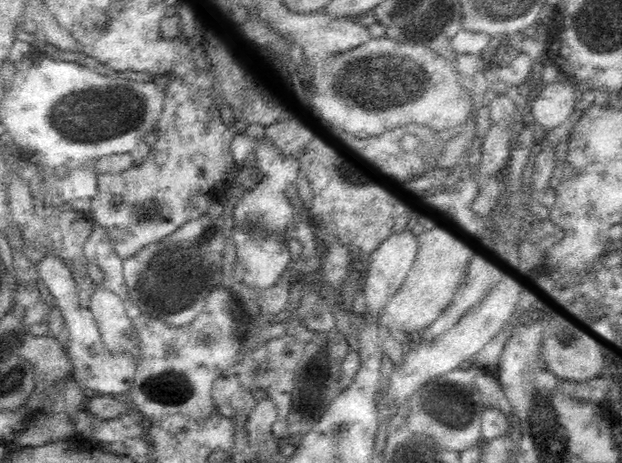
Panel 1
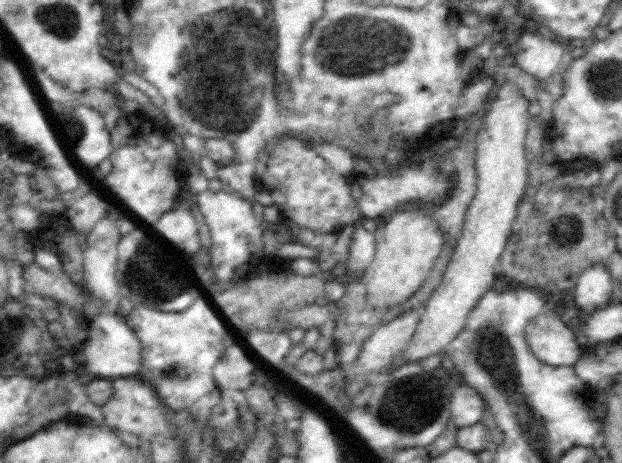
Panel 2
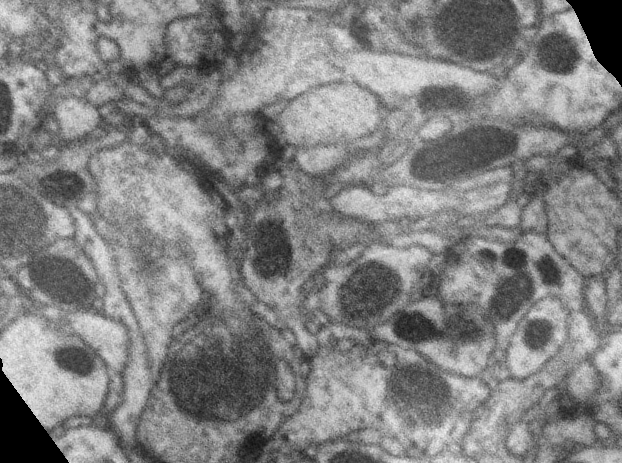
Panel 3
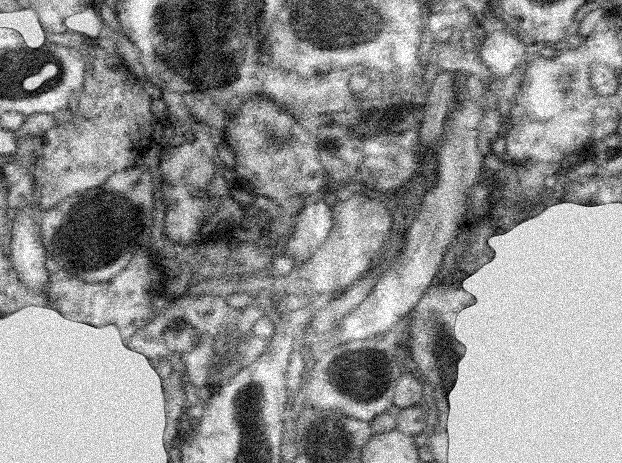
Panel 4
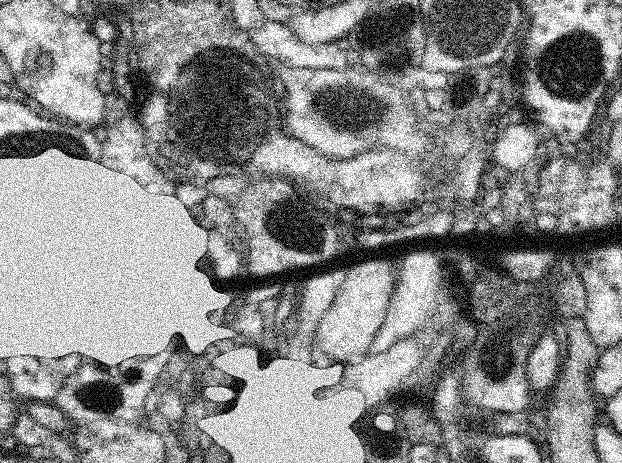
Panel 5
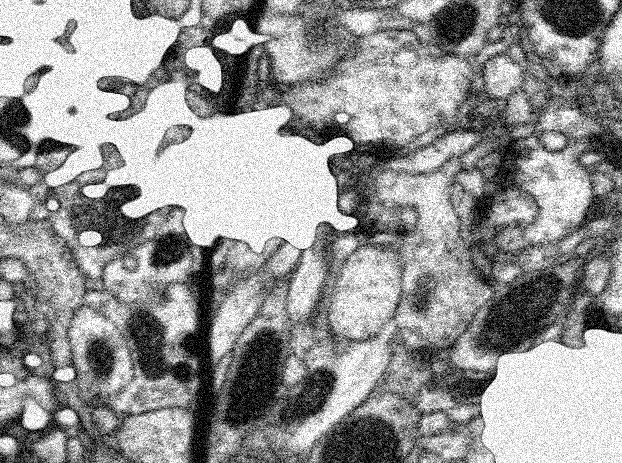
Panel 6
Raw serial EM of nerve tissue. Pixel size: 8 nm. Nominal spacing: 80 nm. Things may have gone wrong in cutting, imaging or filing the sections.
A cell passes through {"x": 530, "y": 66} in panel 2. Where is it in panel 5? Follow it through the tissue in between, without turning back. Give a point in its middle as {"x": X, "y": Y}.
{"x": 515, "y": 148}

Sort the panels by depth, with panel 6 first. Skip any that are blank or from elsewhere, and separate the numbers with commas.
6, 3, 5, 1, 4, 2

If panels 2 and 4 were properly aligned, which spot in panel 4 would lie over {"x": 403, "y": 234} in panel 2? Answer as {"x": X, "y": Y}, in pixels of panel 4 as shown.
{"x": 358, "y": 211}

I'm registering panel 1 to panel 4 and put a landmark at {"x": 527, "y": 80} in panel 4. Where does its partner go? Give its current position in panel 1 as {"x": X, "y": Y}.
{"x": 581, "y": 131}

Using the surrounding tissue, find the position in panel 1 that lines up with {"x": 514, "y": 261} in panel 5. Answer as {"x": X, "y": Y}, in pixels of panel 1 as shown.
{"x": 561, "y": 269}

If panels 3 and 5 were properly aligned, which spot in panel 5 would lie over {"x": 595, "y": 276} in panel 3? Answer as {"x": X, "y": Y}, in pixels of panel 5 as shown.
{"x": 71, "y": 432}

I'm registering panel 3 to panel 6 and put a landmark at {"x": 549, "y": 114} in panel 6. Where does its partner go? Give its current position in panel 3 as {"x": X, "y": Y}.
{"x": 84, "y": 65}

